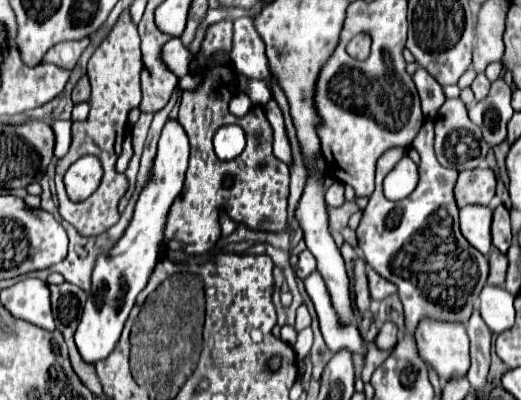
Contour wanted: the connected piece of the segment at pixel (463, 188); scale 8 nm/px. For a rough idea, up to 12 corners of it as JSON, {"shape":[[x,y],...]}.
{"shape":[[490,168],[458,174],[454,198],[466,204],[488,206],[496,192]]}

